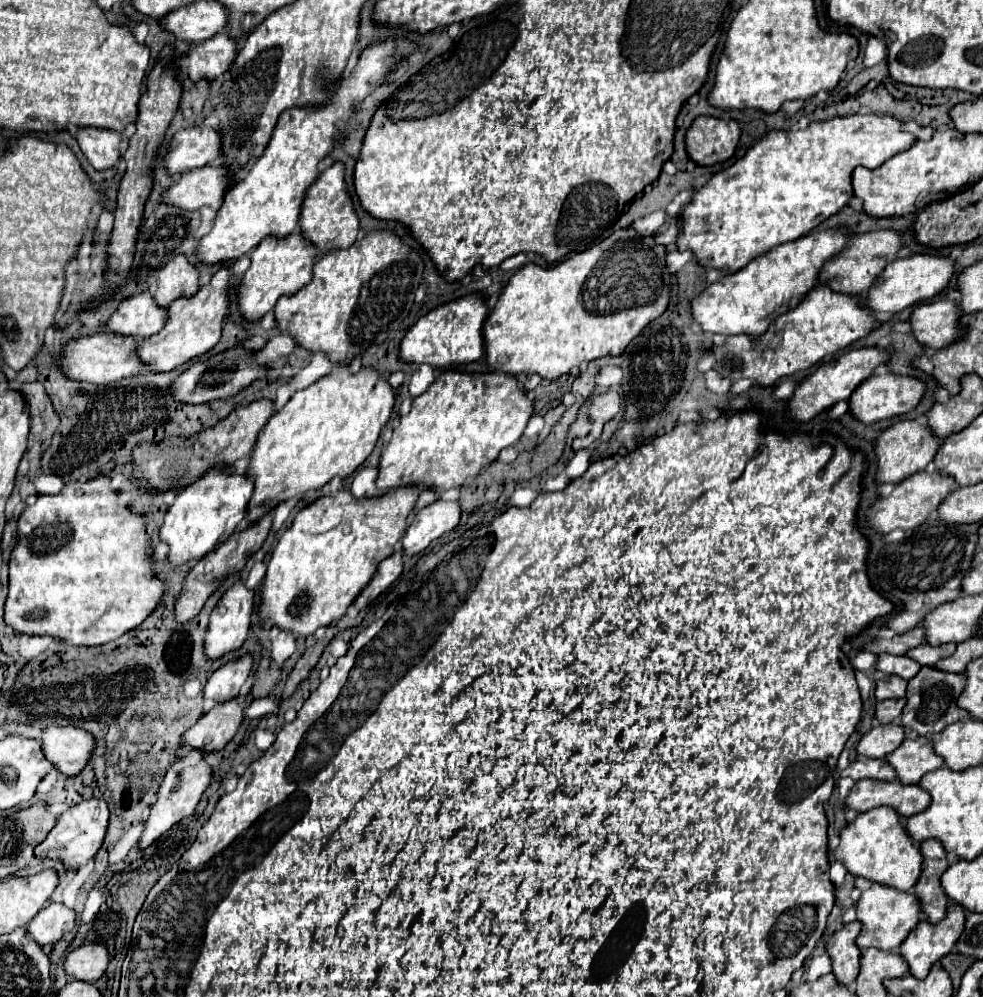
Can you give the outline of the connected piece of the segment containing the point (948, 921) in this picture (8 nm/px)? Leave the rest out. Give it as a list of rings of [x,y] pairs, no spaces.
[[[948,903],[948,915],[940,923],[920,921],[900,947],[900,955],[910,965],[910,973],[924,979],[930,967],[954,949],[964,923],[966,911],[958,903]]]

